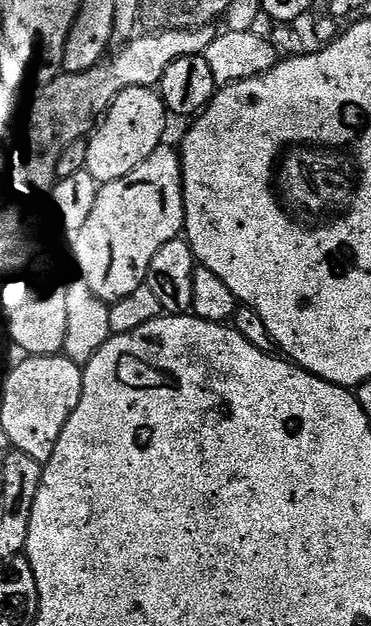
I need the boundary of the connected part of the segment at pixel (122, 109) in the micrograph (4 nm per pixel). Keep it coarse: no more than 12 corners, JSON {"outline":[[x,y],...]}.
{"outline":[[156,88],[122,90],[95,133],[97,180],[161,151],[170,109]]}

